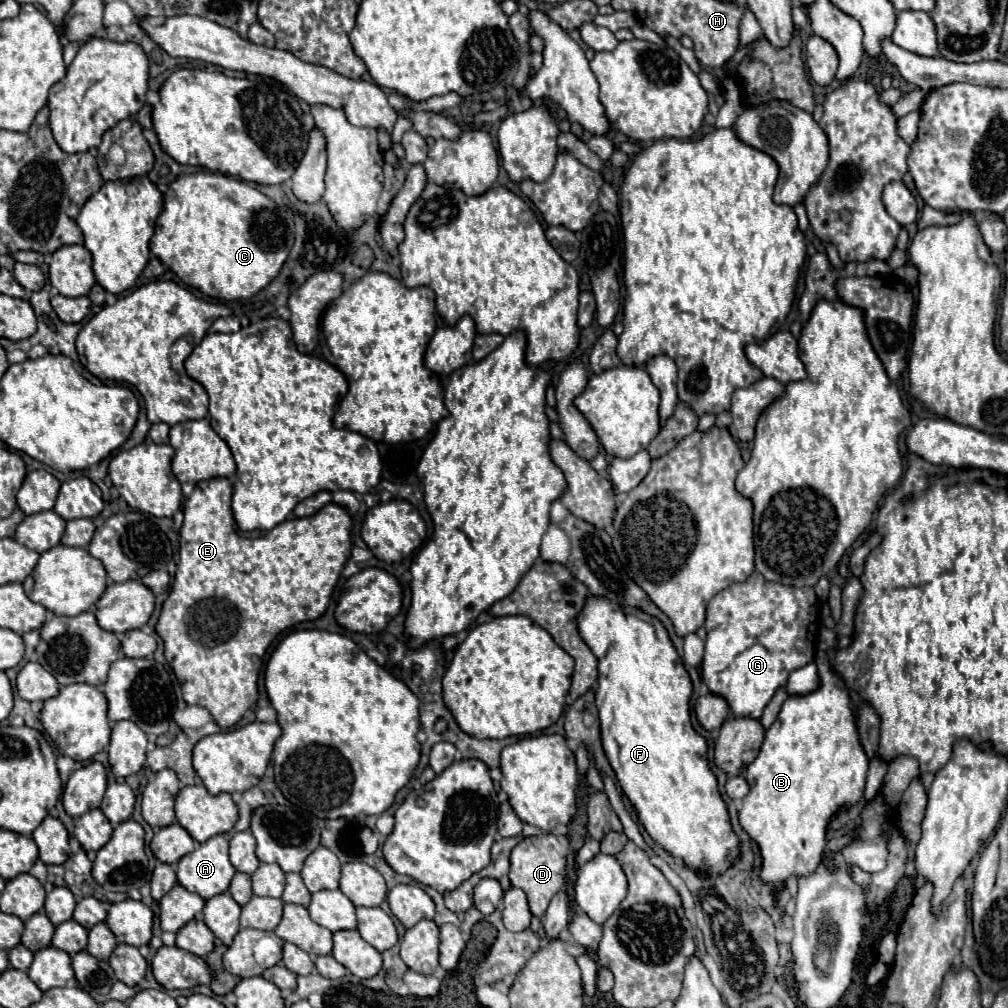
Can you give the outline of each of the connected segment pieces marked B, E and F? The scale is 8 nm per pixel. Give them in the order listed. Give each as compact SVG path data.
M817 658L817 664L819 664L819 688L809 694L789 696L783 702L777 720L765 732L765 740L761 744L757 760L753 760L753 764L749 764L749 768L745 770L745 778L749 780L751 790L743 798L739 822L761 848L763 856L761 880L771 888L779 888L793 874L803 876L819 866L825 848L829 818L839 808L855 804L865 790L869 758L861 748L861 740L857 736L855 712L851 708L847 686L843 678L829 668L825 658Z
M211 478L197 482L193 494L185 500L181 560L157 622L157 634L165 642L165 658L181 684L183 700L207 708L221 728L235 726L257 704L259 670L273 640L293 624L315 620L327 610L331 592L351 556L349 532L353 524L347 508L329 502L313 516L291 518L263 532L259 538L245 538L237 534L231 496L233 484L229 478Z
M589 596L583 612L579 614L579 634L599 660L599 686L597 686L595 696L597 696L597 710L599 710L599 720L601 720L601 740L603 740L603 748L605 748L605 754L609 758L609 764L617 774L617 782L623 788L623 794L631 800L631 804L637 810L637 816L639 816L641 824L645 826L647 834L661 848L665 848L665 852L685 860L685 864L689 864L689 868L697 868L697 872L709 872L709 876L721 876L727 868L731 868L735 858L739 858L739 854L741 854L739 852L739 838L733 832L733 826L729 822L727 804L725 804L725 800L721 798L721 794L717 790L717 776L713 774L713 770L709 766L709 760L707 760L707 740L693 730L691 712L689 712L689 700L691 700L693 684L691 684L691 678L689 678L689 674L683 666L683 660L677 654L667 630L663 628L663 624L657 618L653 618L653 616L649 616L649 614L637 610L637 608L621 608L615 602L609 602L605 598Z

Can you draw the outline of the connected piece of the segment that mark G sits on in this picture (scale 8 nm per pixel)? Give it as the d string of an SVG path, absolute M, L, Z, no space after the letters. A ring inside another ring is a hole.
M753 572L745 582L737 582L721 590L709 602L701 676L713 694L719 694L729 702L735 716L761 718L763 708L775 690L787 684L789 674L815 658L815 644L811 634L817 632L817 604L819 600L815 588L785 588L785 584L769 584L769 580L765 580L759 572Z

